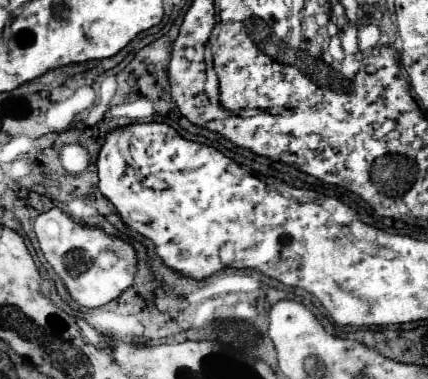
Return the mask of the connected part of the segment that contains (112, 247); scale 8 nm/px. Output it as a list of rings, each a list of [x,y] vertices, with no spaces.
[[[51,208],[49,212],[37,216],[35,234],[47,262],[59,274],[67,292],[79,306],[103,306],[115,300],[133,284],[133,276],[137,272],[137,256],[133,246],[129,246],[127,242],[109,236],[99,228],[77,224],[59,208]]]

